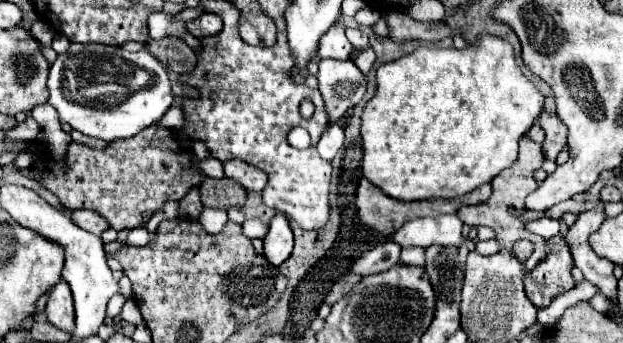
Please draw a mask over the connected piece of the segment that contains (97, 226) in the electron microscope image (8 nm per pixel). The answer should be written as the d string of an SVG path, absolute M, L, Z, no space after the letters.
M74 210L72 212L72 220L74 224L78 224L82 230L88 230L92 234L102 234L104 230L110 228L110 224L98 214L98 212L92 212L92 210Z

